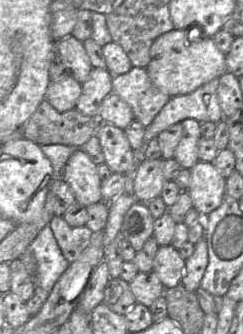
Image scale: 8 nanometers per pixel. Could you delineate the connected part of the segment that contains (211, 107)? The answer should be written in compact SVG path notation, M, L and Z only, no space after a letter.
M216 78L191 93L171 97L151 124L145 127L144 147L160 132L183 120L195 119L198 122L219 123L226 118L219 105L218 86L219 78Z

